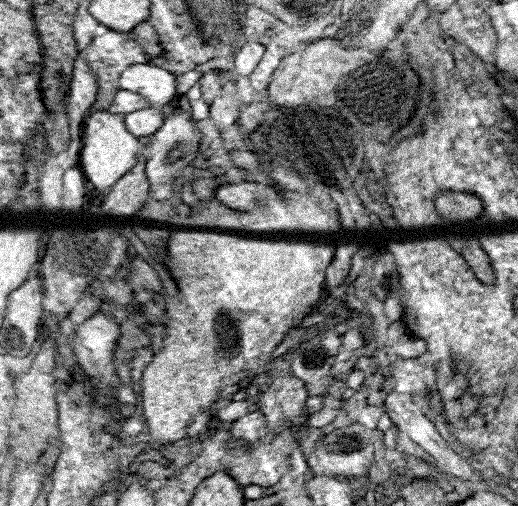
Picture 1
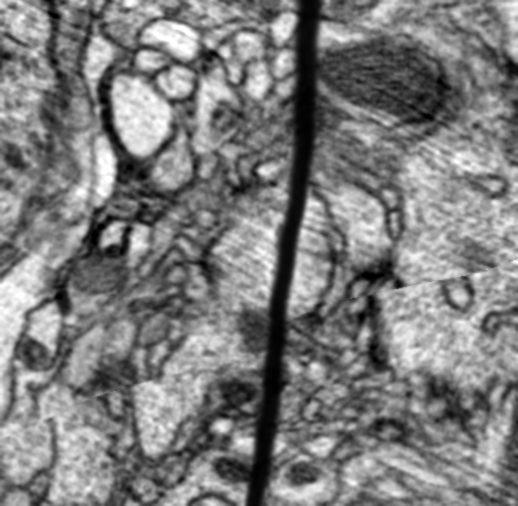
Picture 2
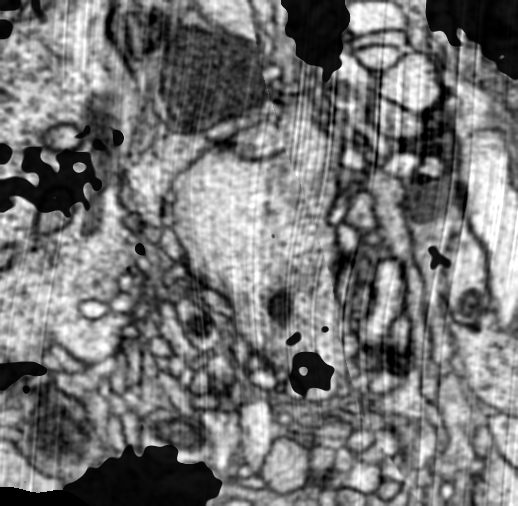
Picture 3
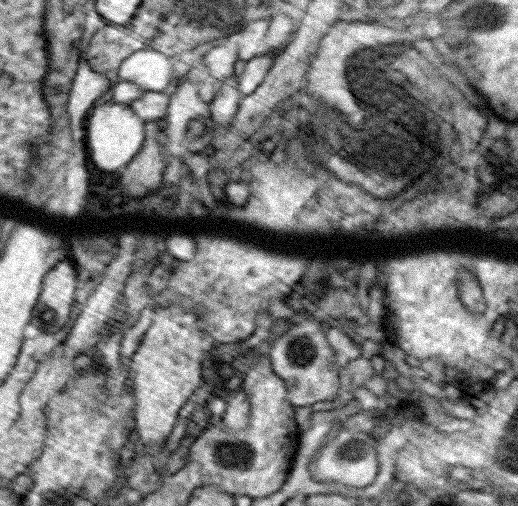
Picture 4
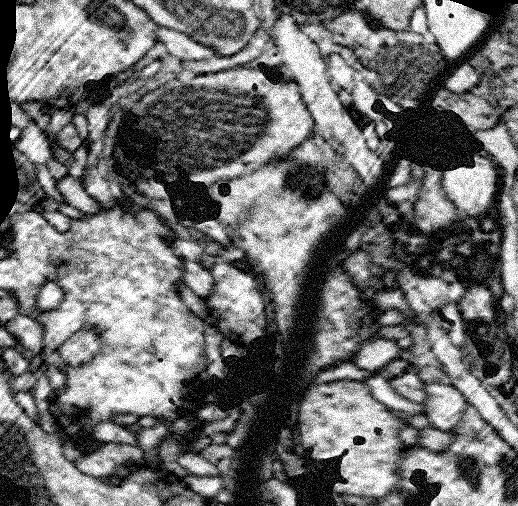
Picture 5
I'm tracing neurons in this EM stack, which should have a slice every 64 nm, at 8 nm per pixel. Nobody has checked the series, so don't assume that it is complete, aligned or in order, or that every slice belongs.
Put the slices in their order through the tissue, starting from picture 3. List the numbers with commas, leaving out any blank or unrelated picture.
3, 1, 2, 4, 5

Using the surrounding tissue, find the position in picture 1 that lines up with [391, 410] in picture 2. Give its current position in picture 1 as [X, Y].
[422, 383]

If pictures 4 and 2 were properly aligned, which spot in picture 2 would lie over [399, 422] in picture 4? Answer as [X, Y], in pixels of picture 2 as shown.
[372, 443]

